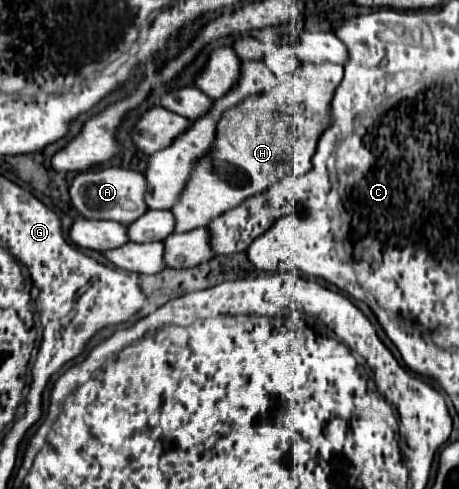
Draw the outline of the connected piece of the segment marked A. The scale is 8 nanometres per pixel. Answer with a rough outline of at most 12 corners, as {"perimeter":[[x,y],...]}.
{"perimeter":[[90,169],[70,183],[82,217],[134,223],[148,211],[146,177]]}

